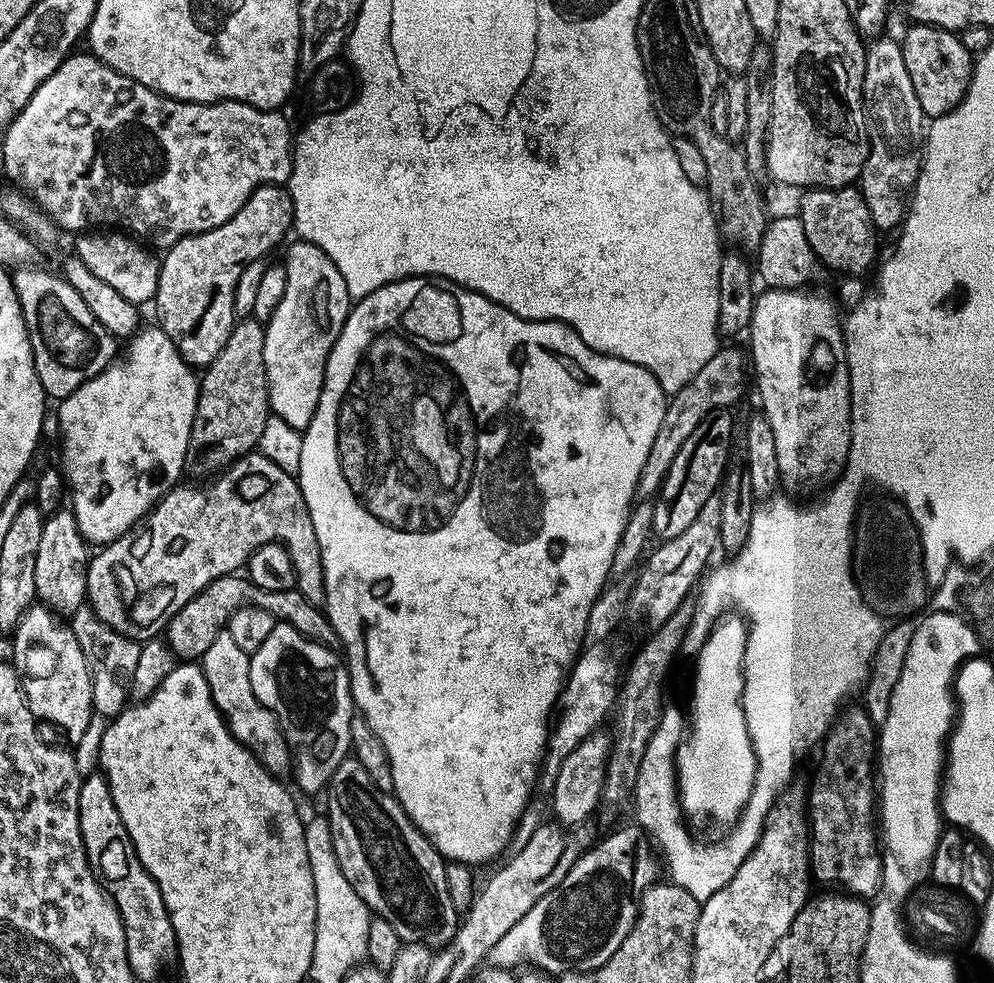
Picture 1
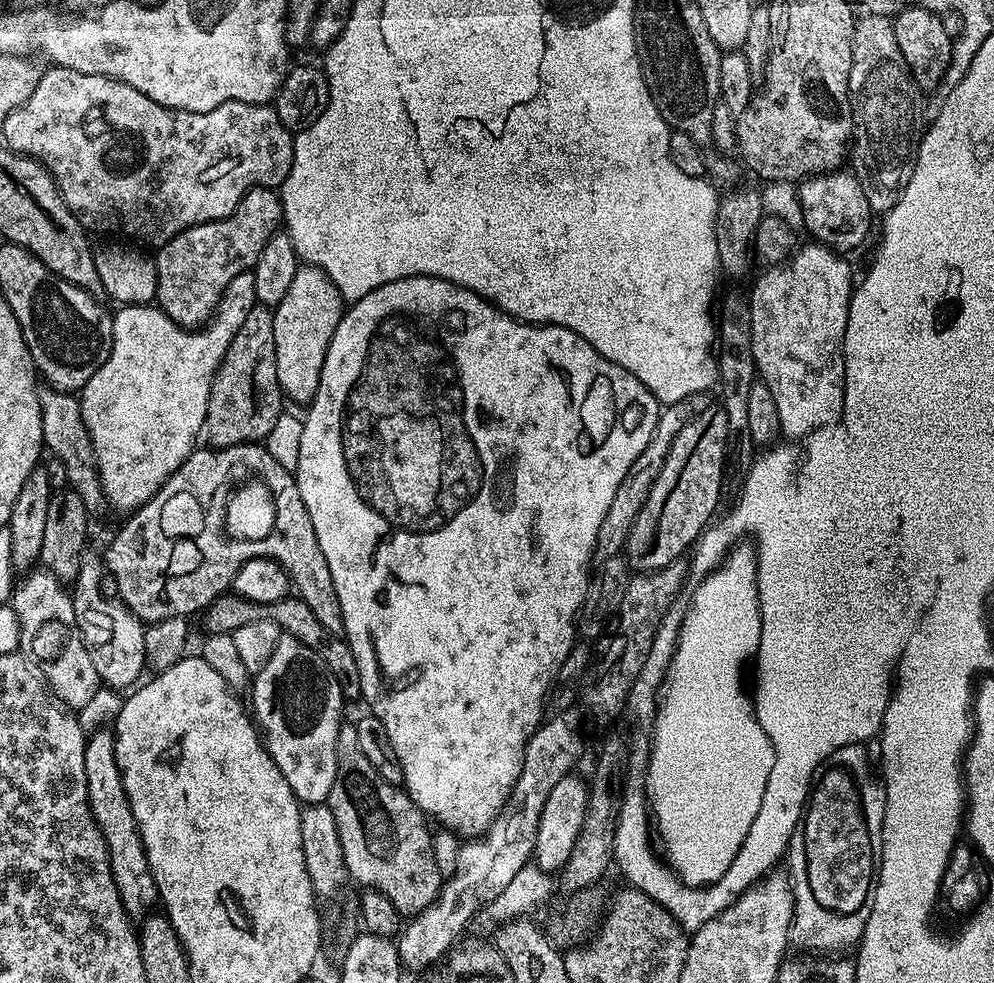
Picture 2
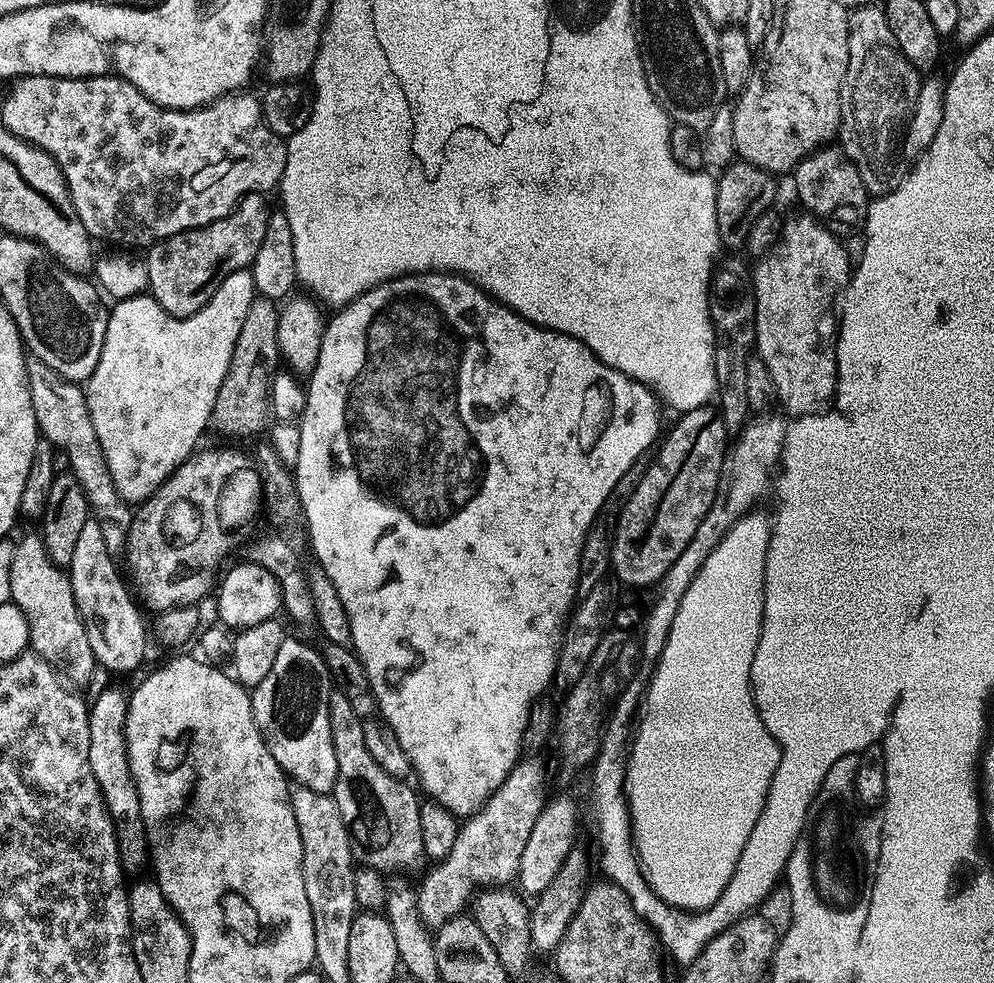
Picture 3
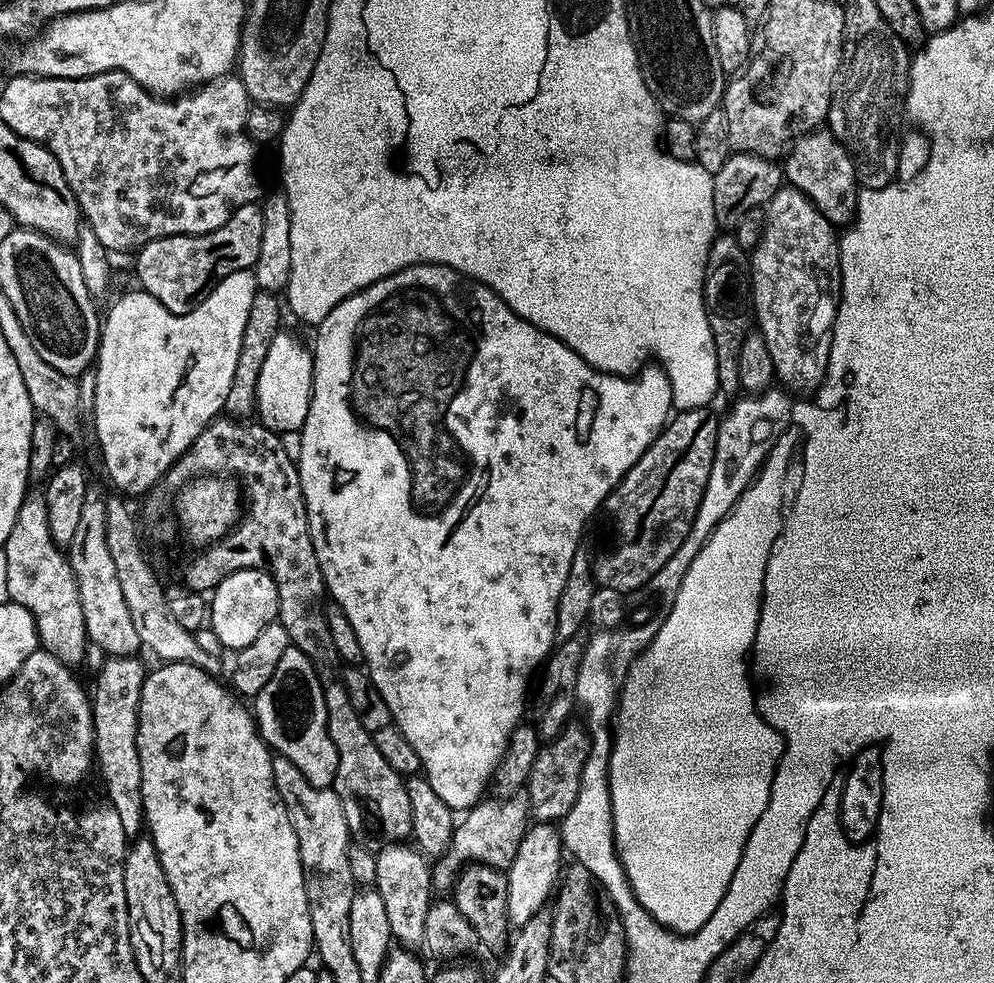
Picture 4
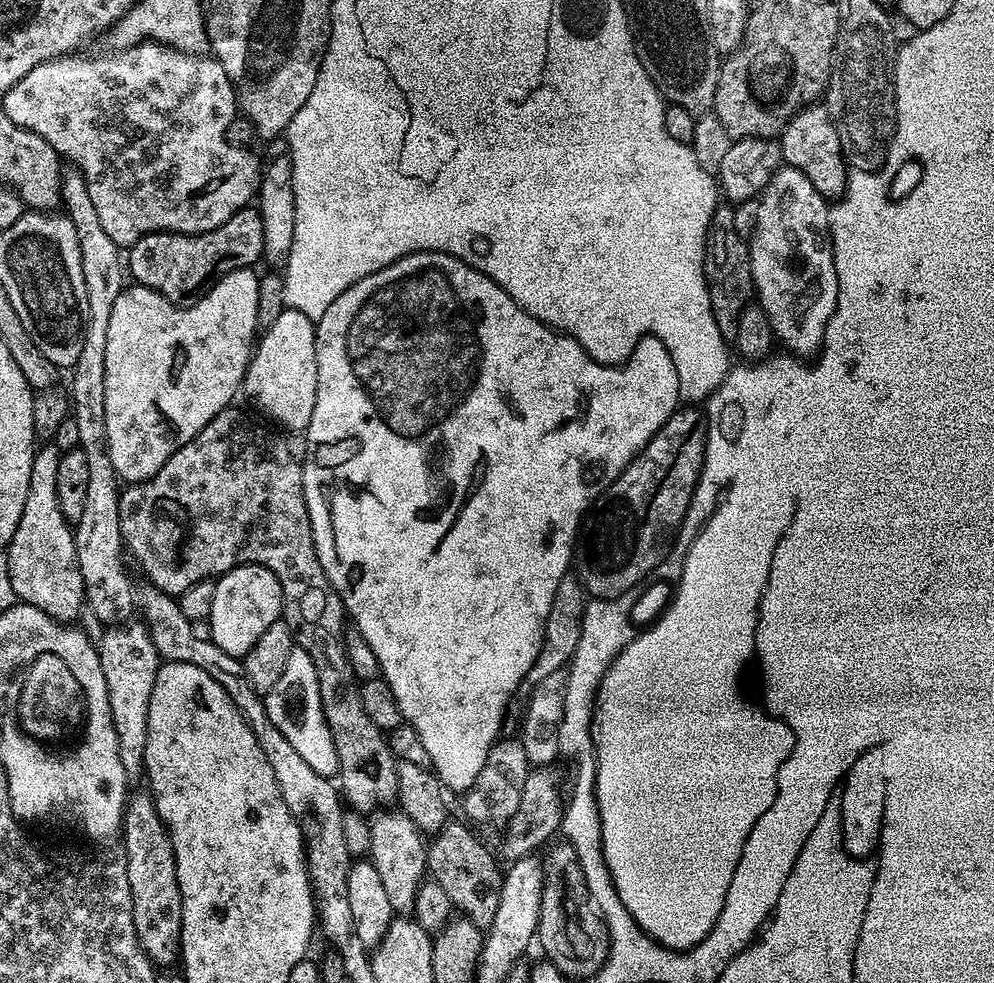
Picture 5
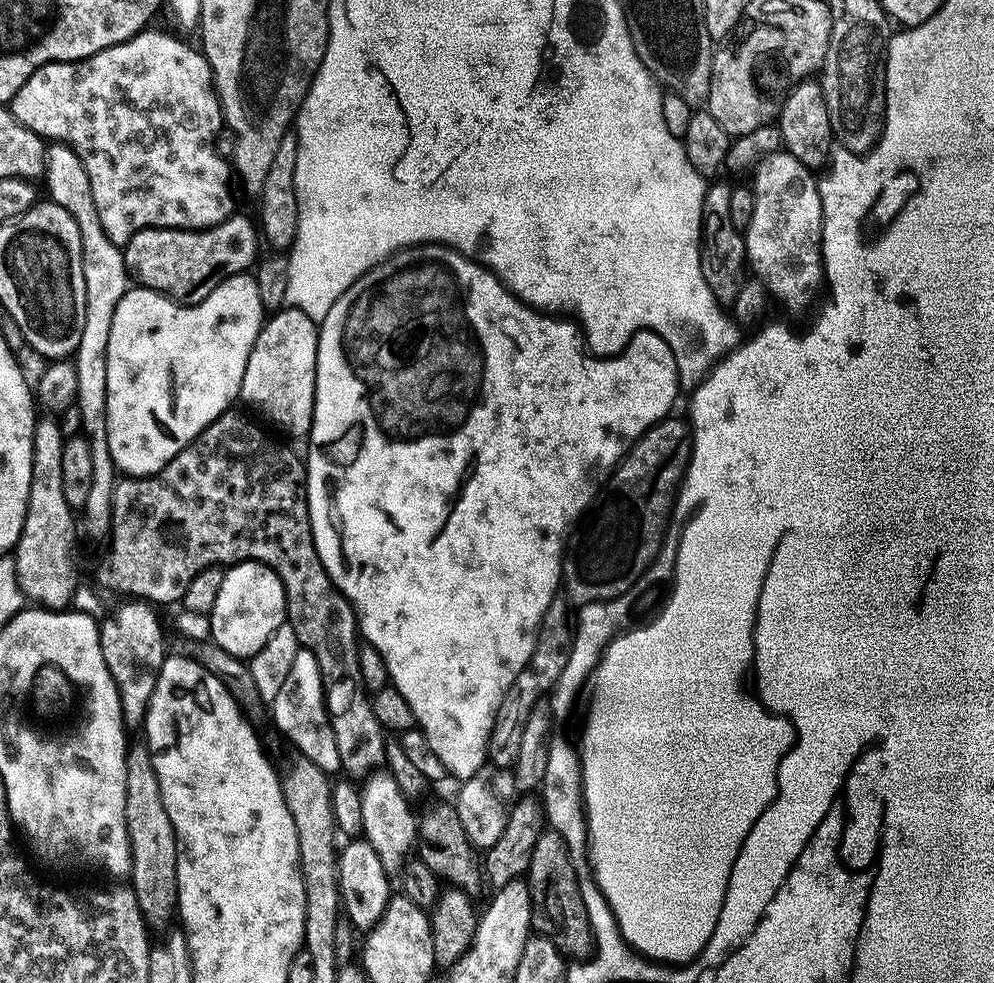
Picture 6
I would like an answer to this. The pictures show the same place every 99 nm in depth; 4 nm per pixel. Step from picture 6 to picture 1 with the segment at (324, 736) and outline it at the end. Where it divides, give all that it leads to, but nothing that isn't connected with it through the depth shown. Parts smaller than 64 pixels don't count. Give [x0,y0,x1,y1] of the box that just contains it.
[250,622,352,793]

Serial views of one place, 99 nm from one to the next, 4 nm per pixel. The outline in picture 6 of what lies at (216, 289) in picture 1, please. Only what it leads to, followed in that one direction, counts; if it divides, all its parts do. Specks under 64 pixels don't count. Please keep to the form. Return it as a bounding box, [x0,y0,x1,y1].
[123,214,257,304]

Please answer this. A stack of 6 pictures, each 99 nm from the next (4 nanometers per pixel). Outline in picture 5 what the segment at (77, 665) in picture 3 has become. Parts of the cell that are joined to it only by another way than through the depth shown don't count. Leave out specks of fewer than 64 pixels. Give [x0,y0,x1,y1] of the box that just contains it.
[6,444,86,622]

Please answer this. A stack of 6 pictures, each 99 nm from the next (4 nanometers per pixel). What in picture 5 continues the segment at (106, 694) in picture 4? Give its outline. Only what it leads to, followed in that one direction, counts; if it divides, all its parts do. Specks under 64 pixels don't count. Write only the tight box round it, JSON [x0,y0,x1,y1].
[98,622,162,781]

